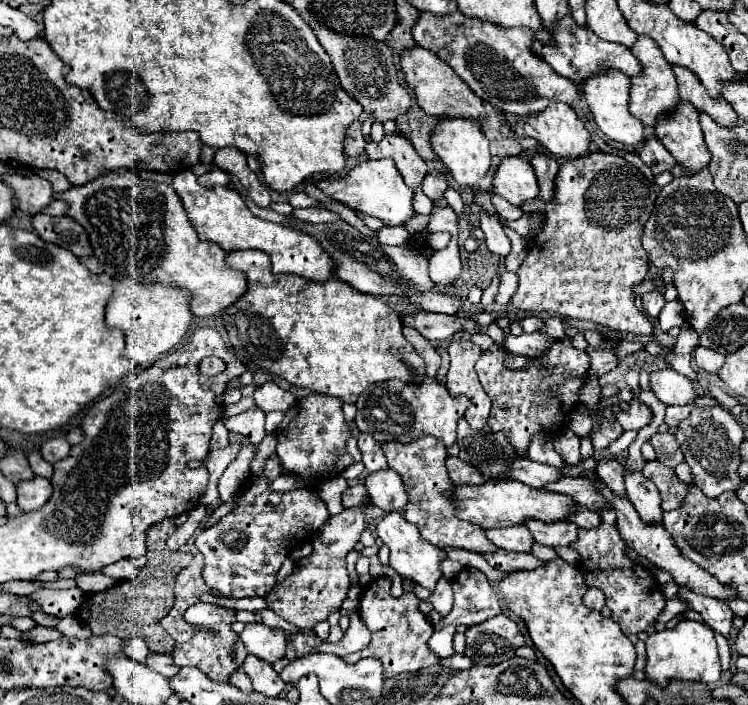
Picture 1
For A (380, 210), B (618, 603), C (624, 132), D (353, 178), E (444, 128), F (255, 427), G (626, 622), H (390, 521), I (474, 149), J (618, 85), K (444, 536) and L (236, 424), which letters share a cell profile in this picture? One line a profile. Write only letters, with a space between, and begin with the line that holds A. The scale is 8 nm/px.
A D
B G
C J
E I
F L
H
K

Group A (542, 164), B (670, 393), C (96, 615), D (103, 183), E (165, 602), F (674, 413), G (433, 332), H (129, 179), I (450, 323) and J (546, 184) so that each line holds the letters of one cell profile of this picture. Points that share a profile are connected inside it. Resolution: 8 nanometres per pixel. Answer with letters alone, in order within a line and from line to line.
A J
B
C E
D H
F
G I

